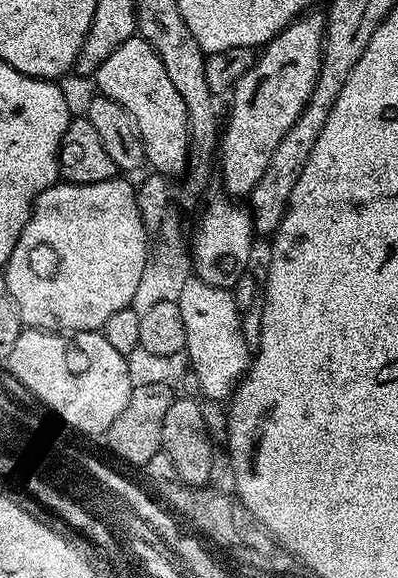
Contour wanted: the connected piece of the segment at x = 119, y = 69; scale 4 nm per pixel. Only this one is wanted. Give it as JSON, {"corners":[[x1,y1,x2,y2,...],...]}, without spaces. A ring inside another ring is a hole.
{"corners":[[131,37,94,75,94,82,103,96,114,99,130,115,134,115,134,123,138,123,138,131,144,144,144,160,160,175,183,174,188,168,188,116,186,103,182,103,182,95,170,83,170,75,166,75,166,67,162,67,162,59,146,43,143,37]]}

